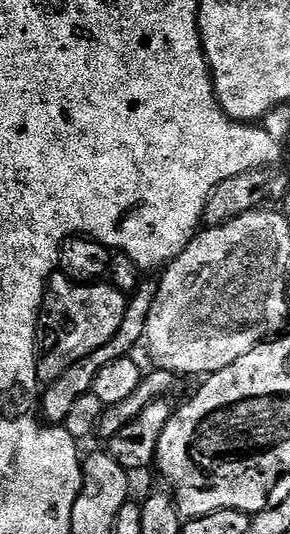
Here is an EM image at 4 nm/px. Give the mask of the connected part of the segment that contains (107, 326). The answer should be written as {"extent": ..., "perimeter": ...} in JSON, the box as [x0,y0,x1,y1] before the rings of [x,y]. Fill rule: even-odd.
{"extent":[37,274,128,382],"perimeter":[[[56,274],[47,282],[47,293],[39,310],[37,333],[37,374],[40,381],[50,382],[61,378],[73,362],[81,362],[93,350],[101,350],[105,342],[121,330],[128,297],[110,282],[80,282],[66,274]]]}

